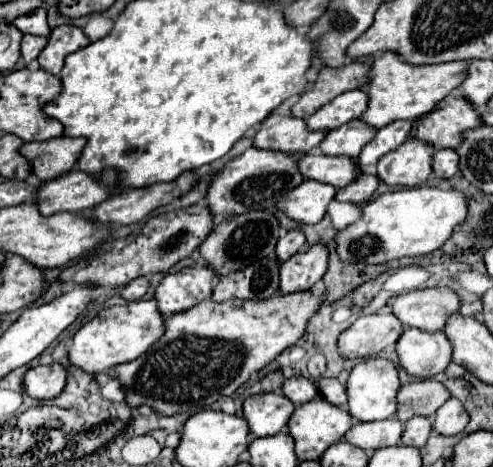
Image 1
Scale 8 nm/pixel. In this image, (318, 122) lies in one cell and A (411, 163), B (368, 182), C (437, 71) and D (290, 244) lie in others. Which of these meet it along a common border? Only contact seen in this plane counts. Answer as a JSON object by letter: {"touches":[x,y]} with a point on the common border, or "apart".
{"A":"apart","B":"apart","C":{"touches":[368,105]},"D":"apart"}

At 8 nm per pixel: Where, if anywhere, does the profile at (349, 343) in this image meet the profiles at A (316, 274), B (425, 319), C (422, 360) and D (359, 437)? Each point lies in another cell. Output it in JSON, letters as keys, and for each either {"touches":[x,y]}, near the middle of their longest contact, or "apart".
{"A":"apart","B":{"touches":[397,318]},"C":{"touches":[398,336]},"D":"apart"}

